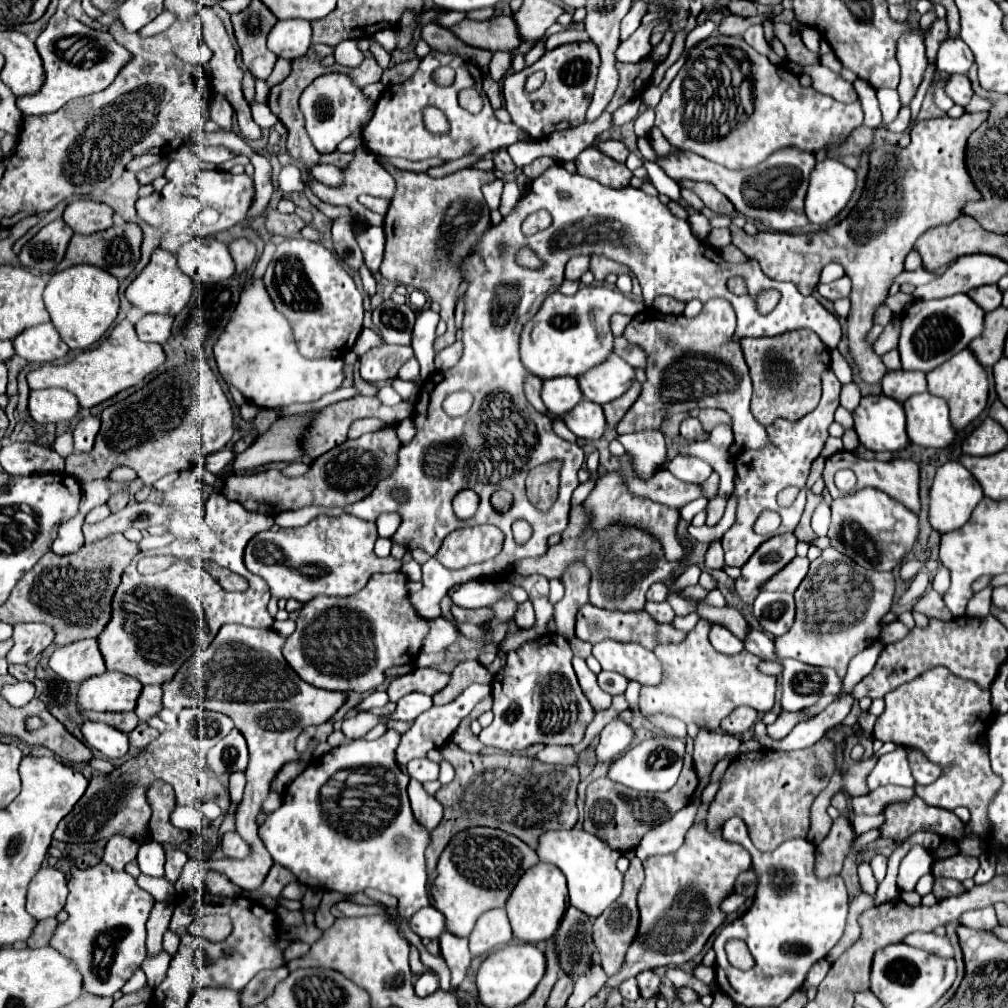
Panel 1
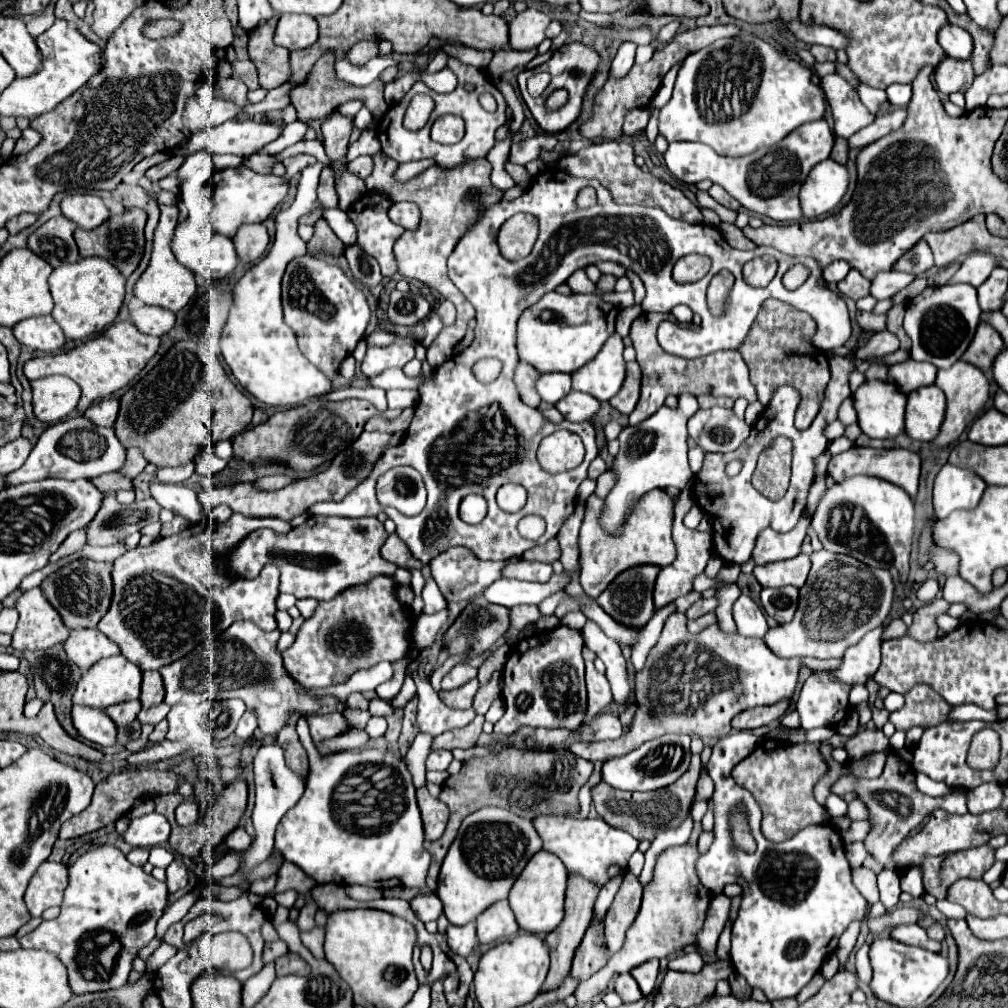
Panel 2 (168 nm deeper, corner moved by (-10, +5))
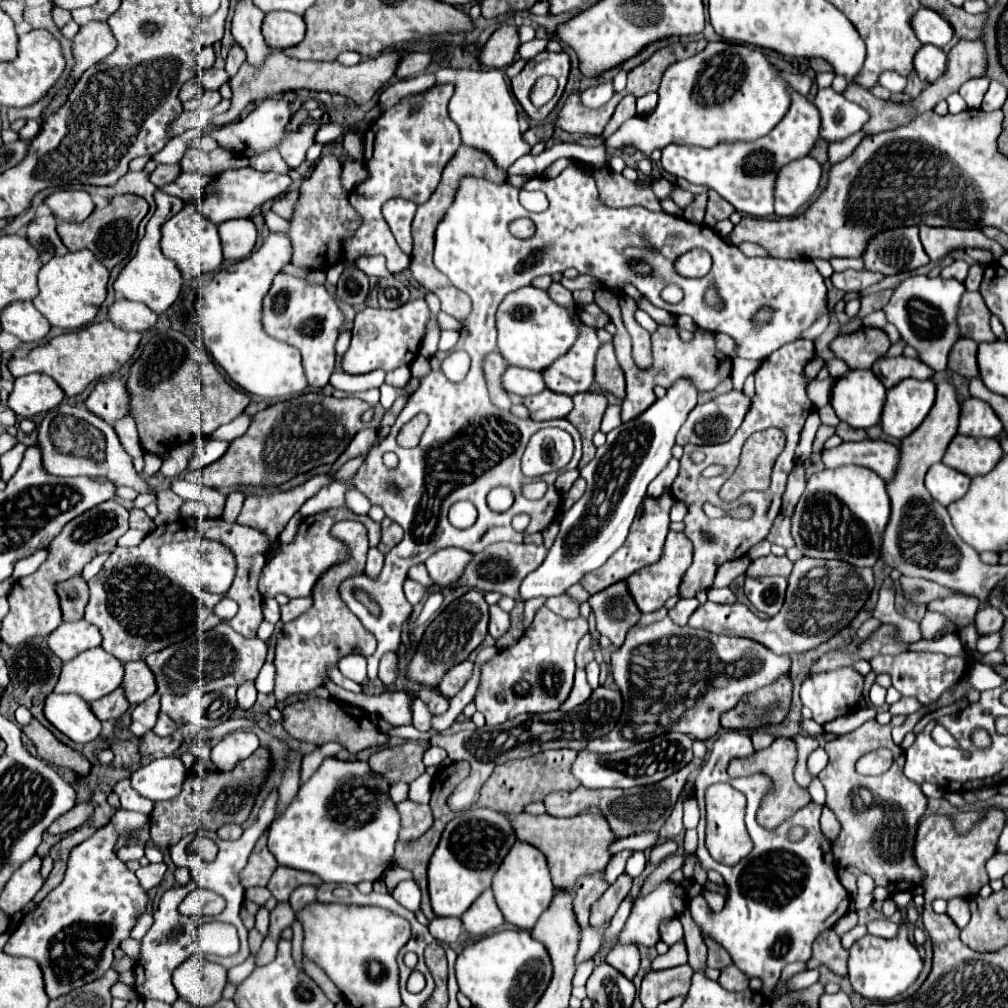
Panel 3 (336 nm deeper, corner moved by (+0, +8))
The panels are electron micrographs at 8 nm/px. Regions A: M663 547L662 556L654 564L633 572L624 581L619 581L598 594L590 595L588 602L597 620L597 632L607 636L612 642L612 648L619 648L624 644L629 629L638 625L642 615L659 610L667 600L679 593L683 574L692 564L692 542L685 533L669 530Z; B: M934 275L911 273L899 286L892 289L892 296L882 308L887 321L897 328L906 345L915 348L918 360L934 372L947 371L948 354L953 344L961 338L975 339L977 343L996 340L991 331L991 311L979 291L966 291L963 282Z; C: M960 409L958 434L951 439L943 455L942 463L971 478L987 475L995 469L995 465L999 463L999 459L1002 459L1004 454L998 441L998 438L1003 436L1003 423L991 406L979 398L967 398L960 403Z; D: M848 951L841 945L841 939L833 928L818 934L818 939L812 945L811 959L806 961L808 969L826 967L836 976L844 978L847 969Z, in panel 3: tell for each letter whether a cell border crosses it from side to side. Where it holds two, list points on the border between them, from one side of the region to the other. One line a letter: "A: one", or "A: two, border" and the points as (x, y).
A: two, border (624, 580), (626, 590), (632, 597), (641, 615)
B: two, border (966, 291), (960, 296), (957, 304), (957, 317), (955, 320), (958, 325), (959, 338)
C: two, border (958, 433), (978, 436), (997, 438)
D: one

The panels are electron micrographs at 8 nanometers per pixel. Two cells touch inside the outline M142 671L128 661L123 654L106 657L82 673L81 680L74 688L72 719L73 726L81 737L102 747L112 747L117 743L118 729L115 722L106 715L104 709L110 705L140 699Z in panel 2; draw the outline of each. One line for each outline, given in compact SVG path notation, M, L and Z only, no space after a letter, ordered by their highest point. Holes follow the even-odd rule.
M123 654L106 657L82 673L81 680L74 688L73 704L107 709L110 705L140 699L142 671L128 661Z
M76 705L72 709L73 726L81 737L102 747L117 743L118 729L115 722L102 709Z

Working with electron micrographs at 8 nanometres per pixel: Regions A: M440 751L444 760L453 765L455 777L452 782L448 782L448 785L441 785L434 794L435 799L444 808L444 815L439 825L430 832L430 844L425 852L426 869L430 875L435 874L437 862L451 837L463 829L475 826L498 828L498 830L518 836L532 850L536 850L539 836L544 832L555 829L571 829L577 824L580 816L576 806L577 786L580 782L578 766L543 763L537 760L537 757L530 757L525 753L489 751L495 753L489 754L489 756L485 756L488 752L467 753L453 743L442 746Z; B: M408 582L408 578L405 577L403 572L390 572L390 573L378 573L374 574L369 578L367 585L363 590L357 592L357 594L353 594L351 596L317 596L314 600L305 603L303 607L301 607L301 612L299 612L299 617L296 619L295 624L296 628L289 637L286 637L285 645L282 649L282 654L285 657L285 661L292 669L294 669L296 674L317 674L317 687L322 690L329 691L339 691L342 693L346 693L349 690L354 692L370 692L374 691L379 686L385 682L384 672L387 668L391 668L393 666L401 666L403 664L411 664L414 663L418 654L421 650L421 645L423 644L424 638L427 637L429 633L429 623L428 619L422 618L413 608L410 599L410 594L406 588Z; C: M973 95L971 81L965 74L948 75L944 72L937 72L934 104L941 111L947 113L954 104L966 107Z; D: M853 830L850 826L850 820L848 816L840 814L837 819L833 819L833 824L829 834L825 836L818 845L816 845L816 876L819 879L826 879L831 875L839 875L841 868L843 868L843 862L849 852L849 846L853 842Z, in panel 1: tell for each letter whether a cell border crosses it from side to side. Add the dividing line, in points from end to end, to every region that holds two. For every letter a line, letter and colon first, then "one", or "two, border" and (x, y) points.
A: one
B: one
C: two, border (948, 75), (945, 78), (943, 90), (954, 103)
D: one

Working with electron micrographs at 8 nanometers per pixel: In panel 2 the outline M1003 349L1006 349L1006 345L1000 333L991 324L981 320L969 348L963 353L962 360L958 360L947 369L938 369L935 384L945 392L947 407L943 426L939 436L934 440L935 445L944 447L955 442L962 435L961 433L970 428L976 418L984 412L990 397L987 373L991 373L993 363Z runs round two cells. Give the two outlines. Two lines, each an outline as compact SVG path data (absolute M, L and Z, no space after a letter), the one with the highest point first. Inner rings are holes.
M981 320L962 360L976 365L984 373L991 373L993 363L1003 349L1006 349L1006 345L1000 333L991 324Z
M958 360L947 369L938 369L935 384L945 392L947 407L943 426L941 426L939 436L934 440L935 445L944 447L955 442L962 435L961 433L970 428L976 418L984 412L984 407L990 397L987 378L987 373L981 371L976 365L963 360Z

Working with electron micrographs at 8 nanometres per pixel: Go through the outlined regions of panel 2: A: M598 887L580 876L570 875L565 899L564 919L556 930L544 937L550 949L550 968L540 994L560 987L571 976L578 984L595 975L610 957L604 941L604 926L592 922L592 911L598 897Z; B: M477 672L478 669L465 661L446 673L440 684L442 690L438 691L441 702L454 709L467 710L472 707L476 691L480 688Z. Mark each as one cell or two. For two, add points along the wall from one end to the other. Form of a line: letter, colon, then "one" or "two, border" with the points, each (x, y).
A: two, border (592, 922), (584, 932), (574, 951), (570, 975)
B: two, border (475, 678), (473, 677), (455, 688), (442, 690)

